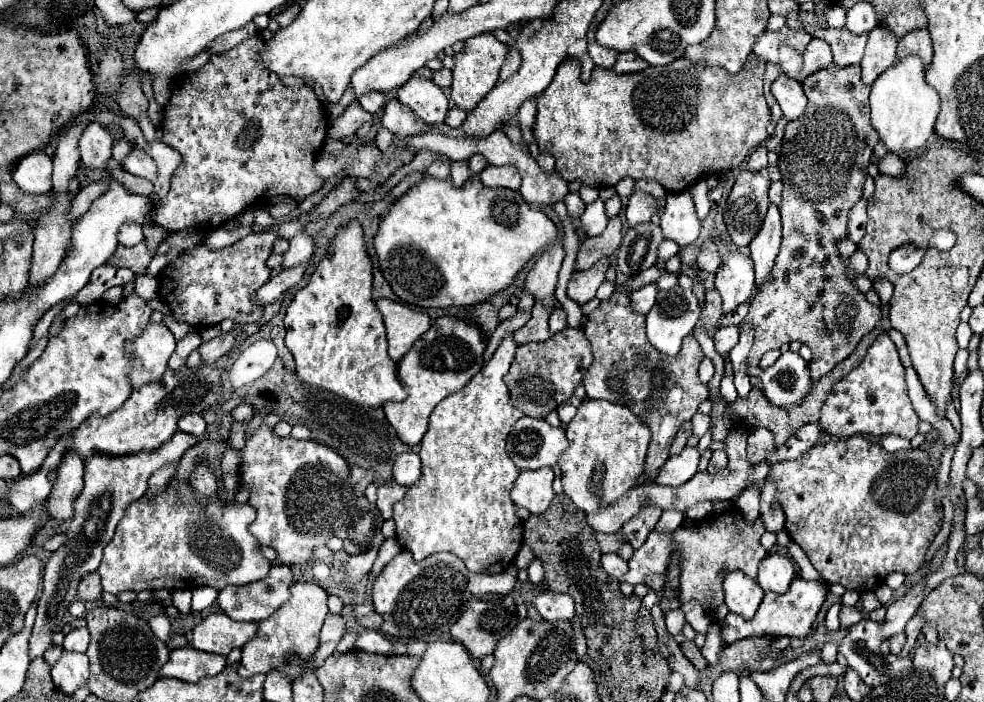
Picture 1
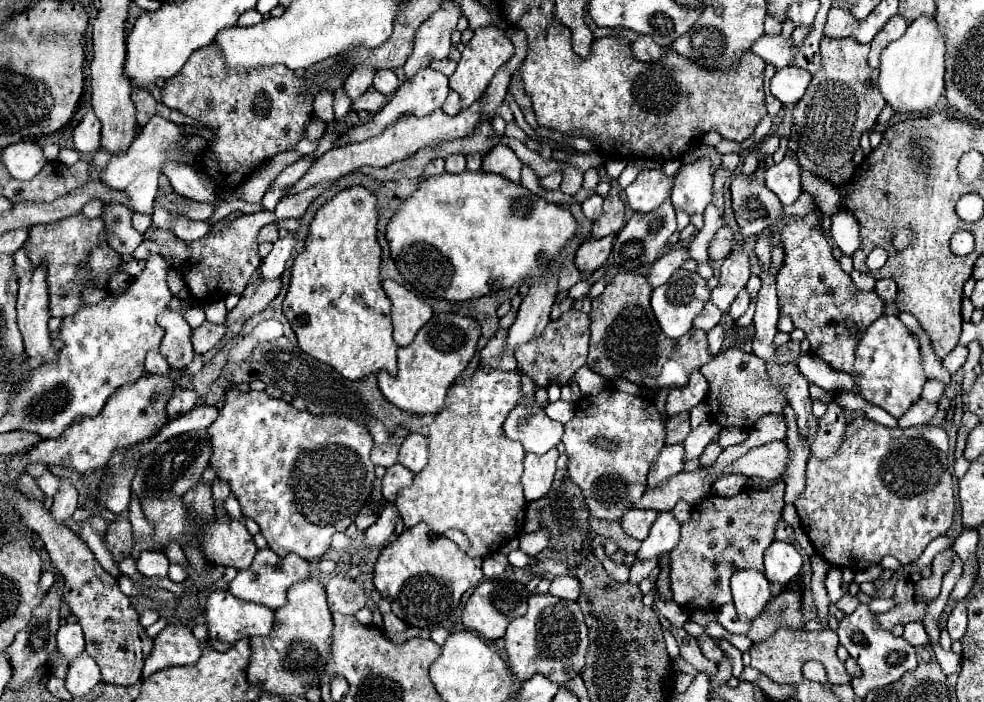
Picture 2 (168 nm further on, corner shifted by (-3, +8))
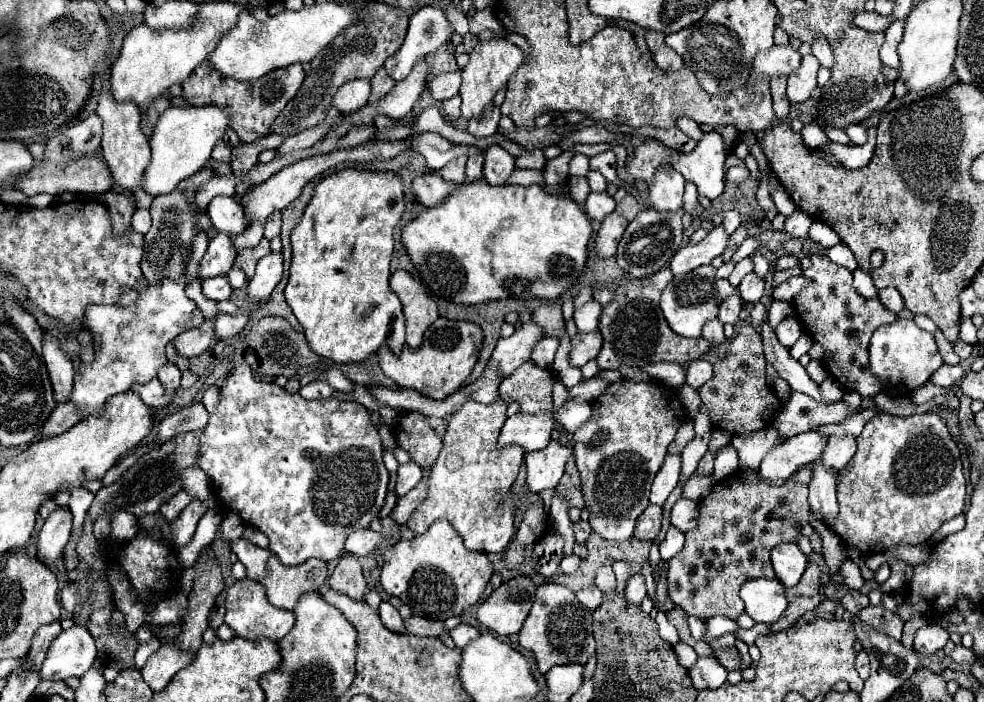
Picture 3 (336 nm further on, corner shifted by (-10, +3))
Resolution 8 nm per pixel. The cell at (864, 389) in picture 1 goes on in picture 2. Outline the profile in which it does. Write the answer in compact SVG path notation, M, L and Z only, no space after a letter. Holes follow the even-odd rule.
M882 315L866 329L856 347L854 371L850 375L854 385L858 385L856 395L882 407L896 419L900 419L922 397L922 387L926 383L916 339L904 329L904 325L900 325L896 315Z

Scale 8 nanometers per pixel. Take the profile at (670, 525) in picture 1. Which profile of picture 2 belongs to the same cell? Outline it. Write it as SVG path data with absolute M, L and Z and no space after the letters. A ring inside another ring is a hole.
M670 511L658 513L658 519L654 521L650 535L642 541L640 551L636 553L638 559L654 559L662 553L670 553L674 545L680 539L680 523Z

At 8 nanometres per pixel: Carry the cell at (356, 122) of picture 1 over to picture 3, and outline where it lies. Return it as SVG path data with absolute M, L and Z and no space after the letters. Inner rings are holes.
M381 66L375 72L375 76L371 78L371 102L383 98L383 94L387 94L391 90L391 86L395 86L395 80L391 80L391 76L385 70L385 66Z

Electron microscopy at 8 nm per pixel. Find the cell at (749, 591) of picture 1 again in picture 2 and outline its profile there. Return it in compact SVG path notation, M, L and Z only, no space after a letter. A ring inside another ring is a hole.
M736 571L730 579L734 605L742 621L756 619L772 601L770 583L760 571Z

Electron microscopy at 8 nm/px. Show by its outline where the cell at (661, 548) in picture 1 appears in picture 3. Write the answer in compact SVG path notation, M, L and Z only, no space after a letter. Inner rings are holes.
M635 574L633 578L629 578L627 582L627 588L625 588L625 596L631 604L639 606L641 600L647 596L647 590L645 590L645 578L641 574Z

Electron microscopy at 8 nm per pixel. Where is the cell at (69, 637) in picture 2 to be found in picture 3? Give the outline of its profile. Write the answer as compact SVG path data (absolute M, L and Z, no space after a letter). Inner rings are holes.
M75 624L51 642L39 676L41 680L65 680L69 676L81 678L91 668L95 656L93 636L85 626Z

